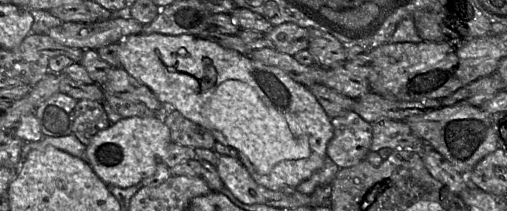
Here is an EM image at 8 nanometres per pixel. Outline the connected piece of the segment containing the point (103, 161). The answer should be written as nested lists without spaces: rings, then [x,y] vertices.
[[[162,114],[131,117],[121,119],[93,136],[86,146],[86,155],[91,168],[106,185],[128,188],[154,174],[171,143]]]

